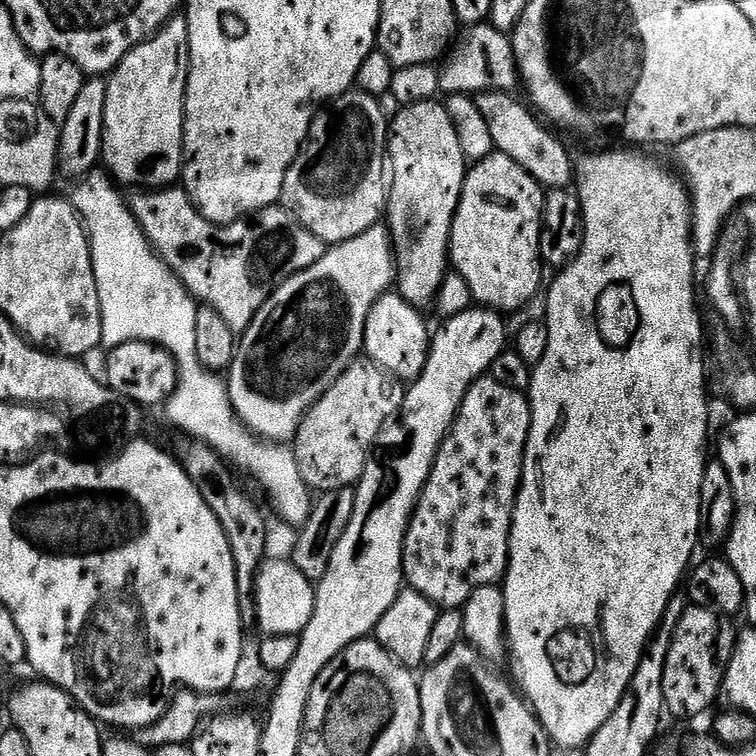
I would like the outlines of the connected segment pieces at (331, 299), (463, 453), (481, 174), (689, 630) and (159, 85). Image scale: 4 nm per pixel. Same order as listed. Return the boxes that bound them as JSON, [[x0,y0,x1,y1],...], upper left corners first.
[[226,223,394,445],[404,374,532,609],[448,151,545,314],[662,606,737,720],[102,14,190,190]]

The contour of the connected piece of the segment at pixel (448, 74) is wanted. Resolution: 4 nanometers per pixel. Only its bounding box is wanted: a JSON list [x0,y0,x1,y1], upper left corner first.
[439,23,519,95]

